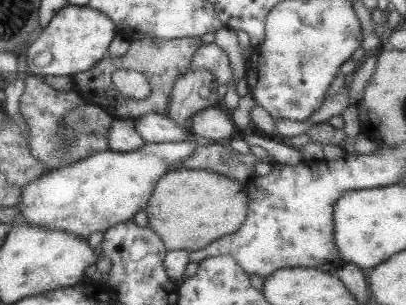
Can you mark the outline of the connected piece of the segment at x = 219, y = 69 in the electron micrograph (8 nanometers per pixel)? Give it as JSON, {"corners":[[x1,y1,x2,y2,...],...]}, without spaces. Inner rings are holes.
{"corners":[[213,43,203,44,193,54,188,72,201,69,209,70,218,85,226,85,232,80,227,54]]}

